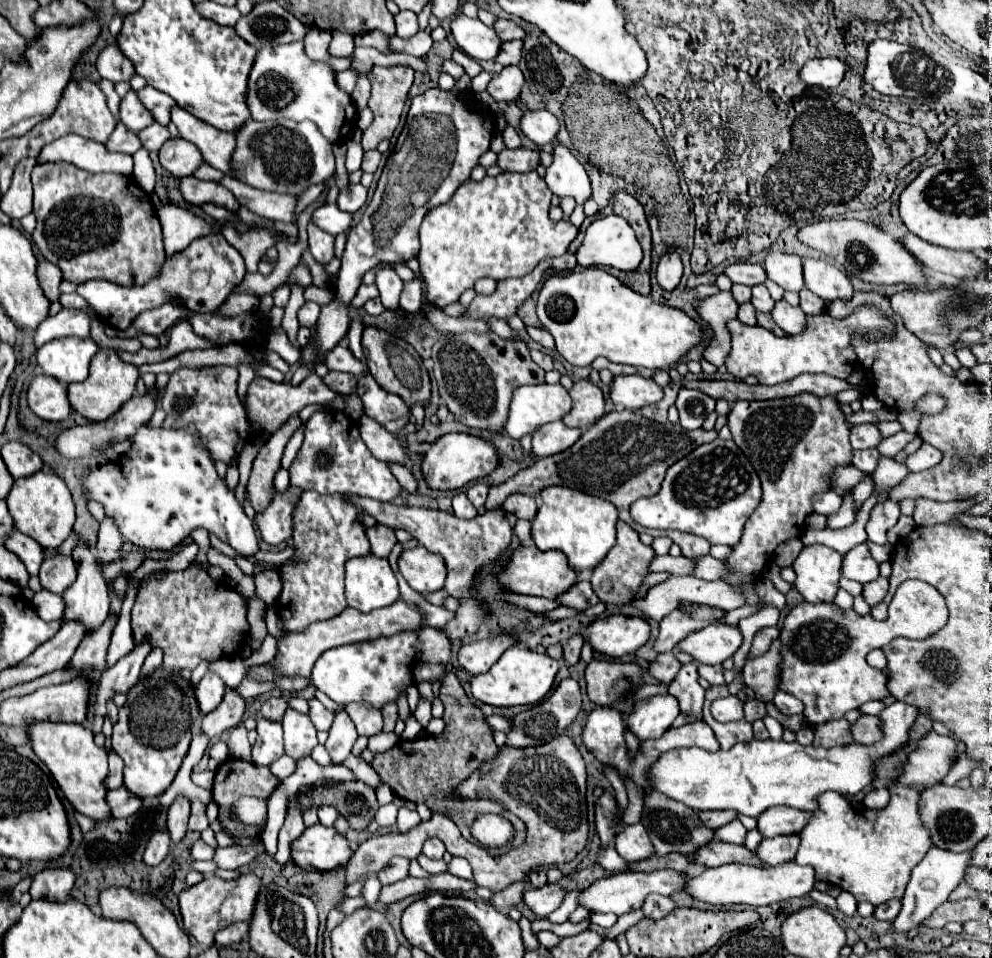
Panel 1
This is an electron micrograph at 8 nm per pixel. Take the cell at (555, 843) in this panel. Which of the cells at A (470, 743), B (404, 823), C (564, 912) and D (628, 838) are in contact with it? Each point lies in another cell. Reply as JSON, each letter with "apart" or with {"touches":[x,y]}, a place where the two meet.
{"A":{"touches":[493,801]},"B":{"touches":[410,828]},"C":"apart","D":"apart"}

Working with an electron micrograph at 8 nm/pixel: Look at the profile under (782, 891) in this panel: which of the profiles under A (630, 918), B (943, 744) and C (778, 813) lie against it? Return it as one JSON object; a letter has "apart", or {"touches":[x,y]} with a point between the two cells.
{"A":"apart","B":{"touches":[807,865]},"C":"apart"}

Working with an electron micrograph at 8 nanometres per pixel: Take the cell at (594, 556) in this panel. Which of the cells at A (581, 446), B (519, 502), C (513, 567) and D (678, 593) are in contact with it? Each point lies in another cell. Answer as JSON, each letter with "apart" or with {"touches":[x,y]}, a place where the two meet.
{"A":{"touches":[584,493]},"B":{"touches":[538,508]},"C":{"touches":[562,553]},"D":"apart"}

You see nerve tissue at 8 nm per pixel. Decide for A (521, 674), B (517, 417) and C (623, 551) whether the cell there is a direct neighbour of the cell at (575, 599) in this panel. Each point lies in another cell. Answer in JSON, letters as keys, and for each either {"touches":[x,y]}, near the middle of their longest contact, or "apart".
{"A":"apart","B":"apart","C":{"touches":[594,591]}}

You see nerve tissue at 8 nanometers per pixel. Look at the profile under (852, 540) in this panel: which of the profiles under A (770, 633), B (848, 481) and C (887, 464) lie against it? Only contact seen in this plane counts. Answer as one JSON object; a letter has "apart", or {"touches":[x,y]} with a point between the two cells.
{"A":"apart","B":"apart","C":{"touches":[876,496]}}

